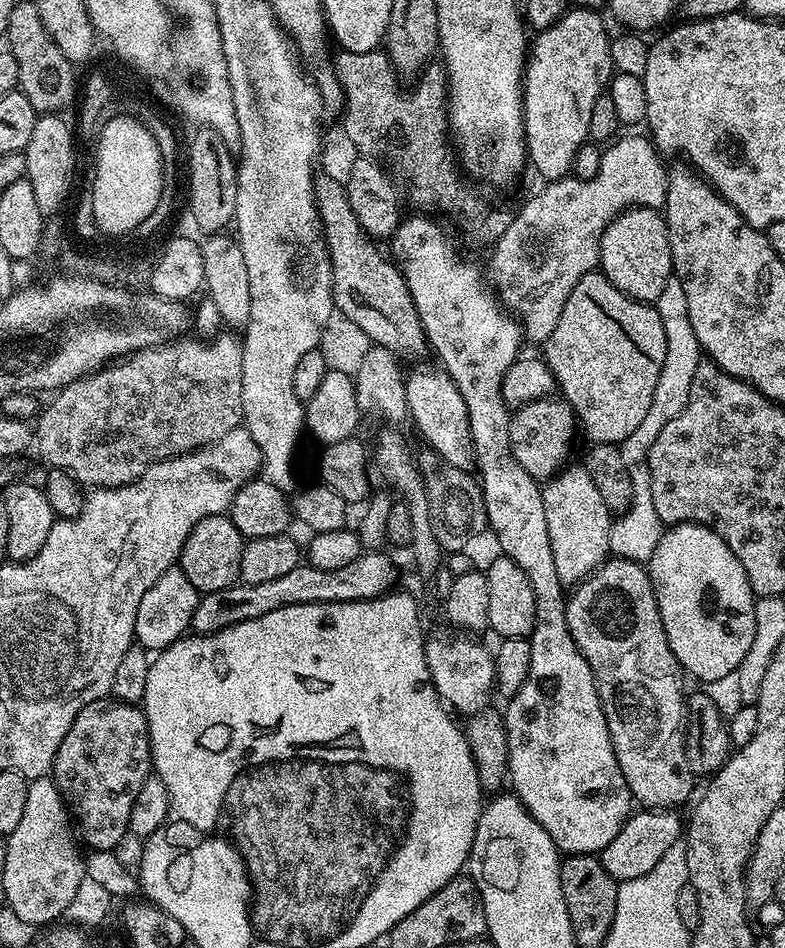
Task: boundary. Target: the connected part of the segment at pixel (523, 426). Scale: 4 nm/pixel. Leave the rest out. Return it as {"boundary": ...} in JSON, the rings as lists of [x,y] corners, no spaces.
{"boundary":[[[562,398],[535,400],[511,413],[510,450],[518,458],[518,466],[538,482],[547,482],[569,463],[568,451],[572,448],[572,435],[577,435],[578,421]]]}

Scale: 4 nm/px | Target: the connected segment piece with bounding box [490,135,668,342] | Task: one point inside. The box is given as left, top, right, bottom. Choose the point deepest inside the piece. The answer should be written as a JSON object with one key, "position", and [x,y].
{"position":[555,238]}

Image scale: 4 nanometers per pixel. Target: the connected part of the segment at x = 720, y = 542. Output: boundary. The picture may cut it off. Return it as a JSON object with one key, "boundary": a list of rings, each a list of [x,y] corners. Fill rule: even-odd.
{"boundary":[[[673,524],[658,542],[658,548],[648,559],[646,567],[656,591],[670,650],[681,669],[700,682],[723,678],[736,670],[754,640],[757,597],[752,594],[742,562],[734,558],[734,550],[730,550],[723,538],[705,524]]]}

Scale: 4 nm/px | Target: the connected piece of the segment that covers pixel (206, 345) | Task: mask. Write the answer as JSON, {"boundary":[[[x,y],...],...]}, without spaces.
{"boundary":[[[224,330],[219,336],[188,339],[177,338],[153,348],[143,348],[59,389],[34,420],[34,448],[40,451],[45,465],[66,470],[92,490],[121,488],[146,474],[150,466],[171,456],[195,452],[241,427],[244,418],[241,337]]]}

